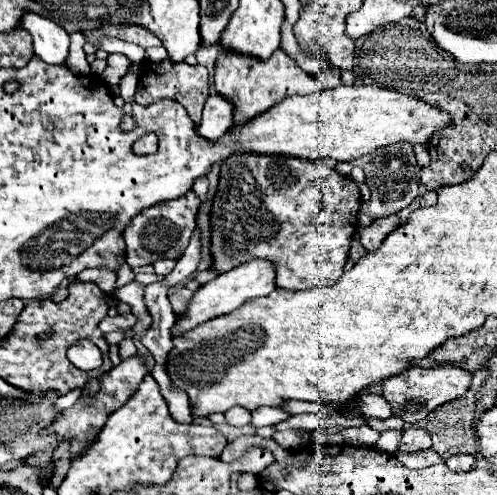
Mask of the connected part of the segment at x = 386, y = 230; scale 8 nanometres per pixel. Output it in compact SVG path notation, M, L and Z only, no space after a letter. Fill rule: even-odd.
M396 214L388 216L388 218L380 218L374 220L368 228L358 228L360 232L360 244L364 246L366 252L374 252L376 248L380 248L380 244L384 242L384 238L400 226L400 218Z

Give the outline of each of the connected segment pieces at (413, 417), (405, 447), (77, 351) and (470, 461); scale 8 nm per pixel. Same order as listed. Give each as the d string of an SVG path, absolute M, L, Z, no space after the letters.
M452 364L436 366L436 368L414 366L398 376L384 380L382 382L382 398L390 404L390 410L394 416L402 418L404 422L414 424L414 422L420 422L422 418L426 418L428 412L432 412L436 406L464 396L470 382L472 382L472 374L466 370L460 370Z
M408 428L402 432L402 440L398 442L398 450L400 452L420 452L420 450L426 450L432 446L432 440L428 436L426 430L422 428Z
M80 340L74 342L68 348L68 360L80 368L80 370L94 370L102 366L102 354L100 348L96 344L92 344L90 340Z
M456 454L454 458L445 460L453 472L467 472L475 468L476 459L472 454Z

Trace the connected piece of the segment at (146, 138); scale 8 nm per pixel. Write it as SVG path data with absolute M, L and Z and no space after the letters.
M144 134L140 140L136 140L134 142L134 146L132 146L132 152L134 154L140 154L140 156L144 156L144 154L152 154L152 152L156 152L158 150L158 138L156 138L156 134Z

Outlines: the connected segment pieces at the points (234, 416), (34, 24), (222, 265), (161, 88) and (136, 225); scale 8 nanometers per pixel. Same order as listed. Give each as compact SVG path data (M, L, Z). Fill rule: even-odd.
M240 406L230 408L224 416L226 416L226 422L228 422L228 424L232 424L232 426L246 426L246 424L252 420L250 412L248 412L248 410L244 410L244 408L240 408Z
M26 14L22 26L34 38L34 54L44 62L54 66L66 66L70 38L68 34L52 20L42 18L38 14Z
M252 152L230 154L220 164L220 182L218 182L218 190L216 190L216 196L212 200L212 208L210 208L210 226L212 226L212 234L210 234L212 266L210 266L210 270L216 272L216 274L224 274L224 272L228 272L228 270L232 270L232 268L236 268L244 262L250 262L254 258L262 258L262 260L270 260L274 264L278 288L308 290L308 288L316 288L316 286L332 286L336 280L340 280L340 276L344 272L342 268L348 260L350 242L352 242L352 236L354 236L356 224L358 224L358 212L360 212L358 184L350 176L342 176L330 166L324 166L320 162L304 162L304 158L276 158L276 154L252 154Z
M168 58L160 64L150 64L150 62L142 62L140 68L140 86L136 90L134 100L142 106L150 106L162 98L170 98L176 100L178 104L182 104L186 108L186 112L190 114L194 124L200 124L202 120L202 110L204 110L204 102L208 98L208 72L204 66L190 66L186 62L180 64L172 64Z
M190 190L190 194L184 194L184 198L158 202L152 208L142 210L132 218L128 224L128 230L124 230L124 242L126 242L126 262L130 268L154 264L160 258L174 258L178 260L188 242L190 242L190 224L196 220L196 206L200 204L198 196Z

